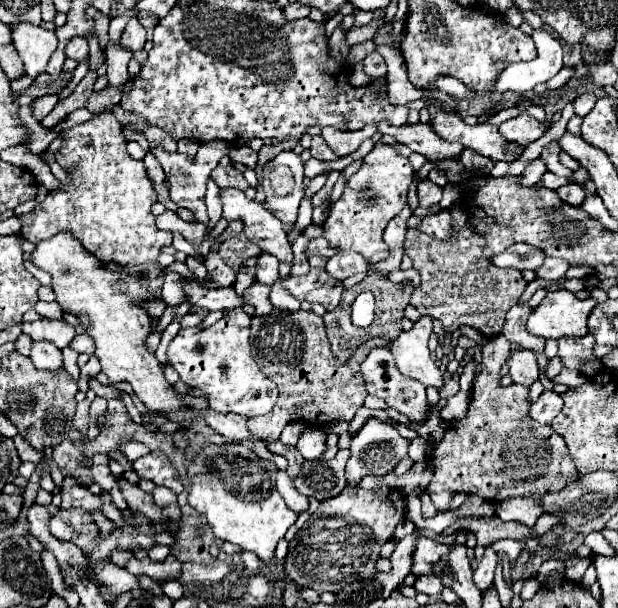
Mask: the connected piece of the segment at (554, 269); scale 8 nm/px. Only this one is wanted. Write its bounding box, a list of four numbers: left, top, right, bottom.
[537,258,569,280]

